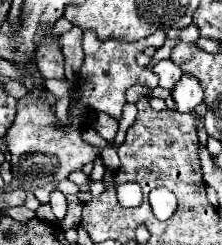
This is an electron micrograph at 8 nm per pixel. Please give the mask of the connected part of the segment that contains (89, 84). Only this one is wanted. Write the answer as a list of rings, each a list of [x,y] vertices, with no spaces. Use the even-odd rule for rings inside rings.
[[[84,31],[82,47],[84,61],[79,77],[77,77],[77,89],[83,93],[83,101],[89,105],[91,111],[105,112],[120,120],[123,107],[125,107],[125,91],[133,85],[145,85],[154,89],[158,86],[158,77],[149,67],[139,67],[135,57],[142,53],[145,48],[155,45],[152,38],[165,38],[166,32],[156,31],[153,35],[133,43],[125,41],[99,41],[93,31]]]

